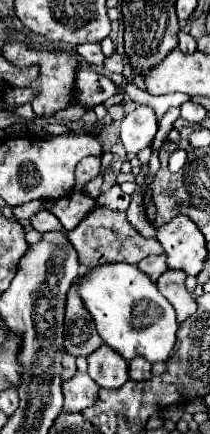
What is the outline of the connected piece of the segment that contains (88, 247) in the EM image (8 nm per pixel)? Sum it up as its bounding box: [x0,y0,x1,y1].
[65,207,163,267]

